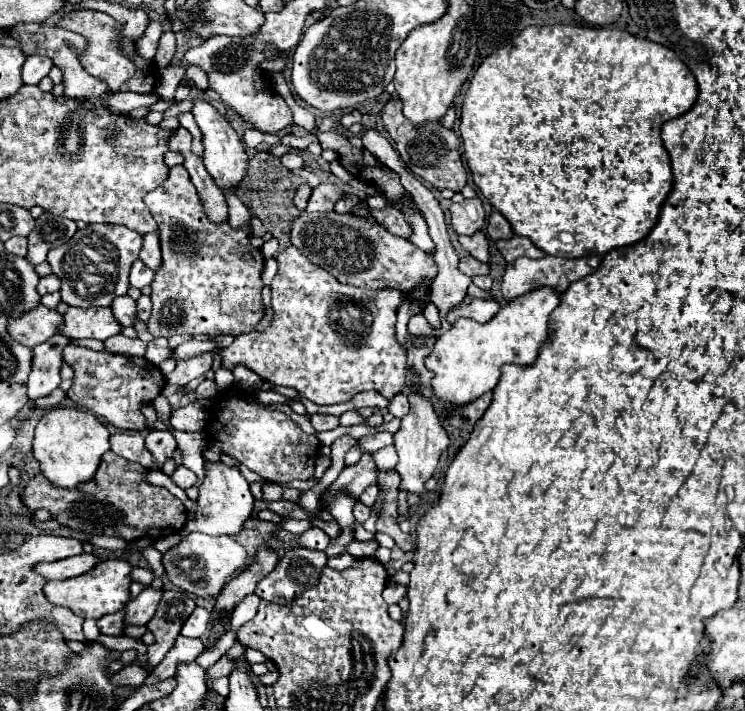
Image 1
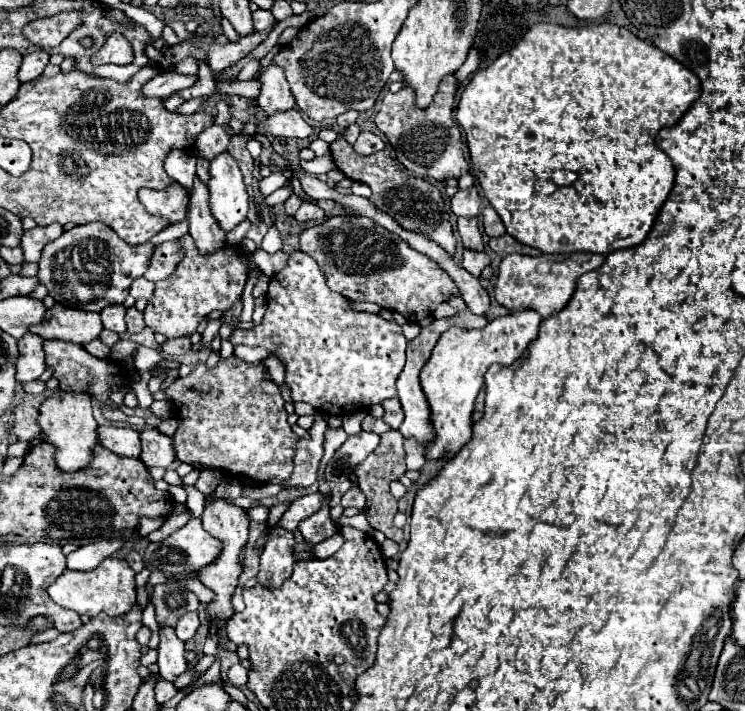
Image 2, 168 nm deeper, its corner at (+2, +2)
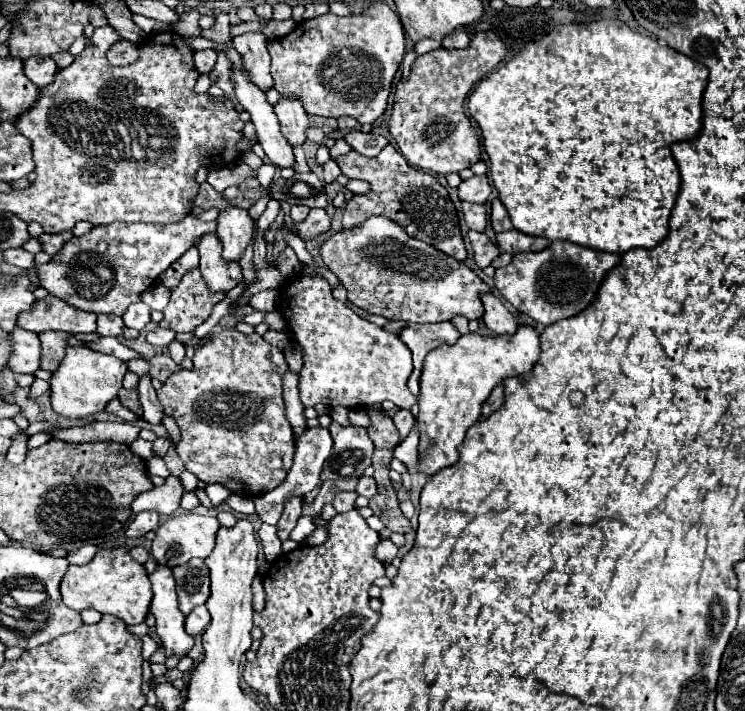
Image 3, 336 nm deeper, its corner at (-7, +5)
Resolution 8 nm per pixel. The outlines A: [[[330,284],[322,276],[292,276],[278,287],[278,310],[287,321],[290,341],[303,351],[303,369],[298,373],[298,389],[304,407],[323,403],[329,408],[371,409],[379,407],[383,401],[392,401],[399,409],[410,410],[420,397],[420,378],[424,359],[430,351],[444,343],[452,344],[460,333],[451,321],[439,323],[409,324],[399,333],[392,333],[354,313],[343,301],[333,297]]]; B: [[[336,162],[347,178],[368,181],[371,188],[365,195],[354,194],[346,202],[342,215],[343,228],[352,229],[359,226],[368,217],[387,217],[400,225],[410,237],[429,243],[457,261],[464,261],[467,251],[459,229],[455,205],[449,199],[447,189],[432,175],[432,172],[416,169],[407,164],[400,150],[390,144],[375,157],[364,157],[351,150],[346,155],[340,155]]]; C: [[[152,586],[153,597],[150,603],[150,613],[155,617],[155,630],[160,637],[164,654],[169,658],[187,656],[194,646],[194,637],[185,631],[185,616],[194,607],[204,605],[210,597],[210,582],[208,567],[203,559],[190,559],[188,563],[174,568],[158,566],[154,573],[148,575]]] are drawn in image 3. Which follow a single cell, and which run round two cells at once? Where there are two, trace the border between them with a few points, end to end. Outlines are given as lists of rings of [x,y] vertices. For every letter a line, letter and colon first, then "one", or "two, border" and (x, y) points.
A: two, border (399, 333), (398, 335), (411, 354), (411, 372), (406, 381), (406, 386), (417, 398)
B: one
C: two, border (172, 568), (178, 608), (184, 616)

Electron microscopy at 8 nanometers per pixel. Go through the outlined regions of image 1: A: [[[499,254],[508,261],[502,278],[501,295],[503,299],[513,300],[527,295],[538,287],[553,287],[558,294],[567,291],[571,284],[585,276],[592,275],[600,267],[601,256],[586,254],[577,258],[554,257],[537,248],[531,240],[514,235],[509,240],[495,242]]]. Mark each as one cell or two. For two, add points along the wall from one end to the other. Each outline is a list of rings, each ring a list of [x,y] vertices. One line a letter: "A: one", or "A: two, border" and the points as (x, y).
A: two, border (546, 255), (538, 258), (520, 256), (508, 263)

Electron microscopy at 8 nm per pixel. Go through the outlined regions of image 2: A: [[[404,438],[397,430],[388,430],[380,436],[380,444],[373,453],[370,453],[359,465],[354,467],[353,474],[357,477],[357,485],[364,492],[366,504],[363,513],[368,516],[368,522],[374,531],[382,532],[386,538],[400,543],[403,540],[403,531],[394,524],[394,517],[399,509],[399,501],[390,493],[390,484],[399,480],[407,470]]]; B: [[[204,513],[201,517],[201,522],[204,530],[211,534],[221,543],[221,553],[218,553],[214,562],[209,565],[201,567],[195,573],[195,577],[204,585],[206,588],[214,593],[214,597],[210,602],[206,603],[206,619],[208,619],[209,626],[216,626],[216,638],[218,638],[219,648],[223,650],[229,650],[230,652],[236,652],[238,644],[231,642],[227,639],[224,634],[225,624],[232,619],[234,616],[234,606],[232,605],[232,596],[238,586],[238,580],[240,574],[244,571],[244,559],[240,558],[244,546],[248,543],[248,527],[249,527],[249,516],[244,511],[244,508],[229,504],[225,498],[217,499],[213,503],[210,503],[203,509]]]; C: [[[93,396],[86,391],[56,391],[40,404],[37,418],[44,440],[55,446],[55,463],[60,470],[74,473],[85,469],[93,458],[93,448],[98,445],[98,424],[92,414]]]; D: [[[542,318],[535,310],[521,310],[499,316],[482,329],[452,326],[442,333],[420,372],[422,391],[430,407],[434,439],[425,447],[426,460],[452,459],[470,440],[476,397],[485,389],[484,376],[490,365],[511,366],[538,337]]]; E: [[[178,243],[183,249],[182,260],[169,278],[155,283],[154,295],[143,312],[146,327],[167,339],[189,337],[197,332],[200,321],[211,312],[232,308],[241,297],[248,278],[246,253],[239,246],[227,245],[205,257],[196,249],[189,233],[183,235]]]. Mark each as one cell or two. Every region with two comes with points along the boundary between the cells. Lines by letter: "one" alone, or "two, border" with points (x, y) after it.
A: one
B: one
C: one
D: one
E: one

